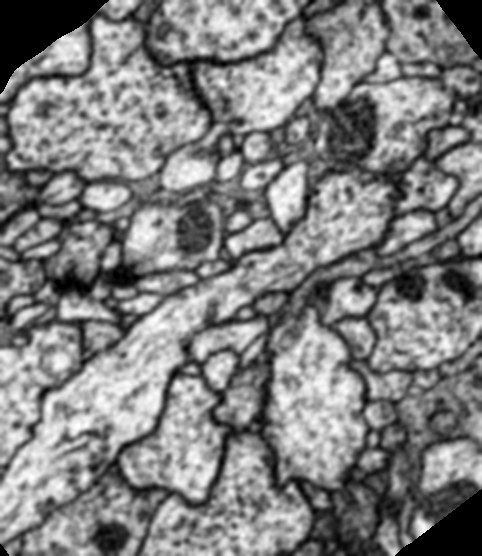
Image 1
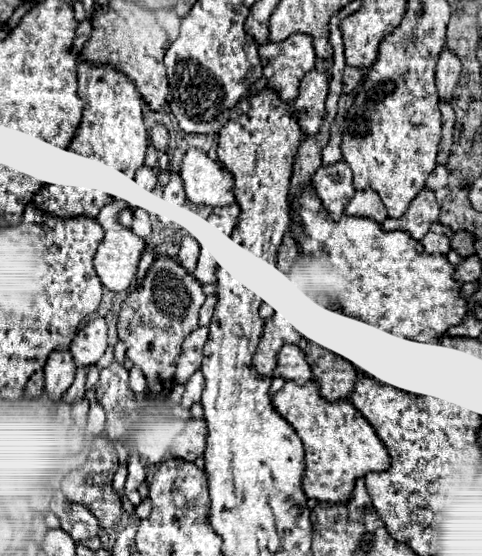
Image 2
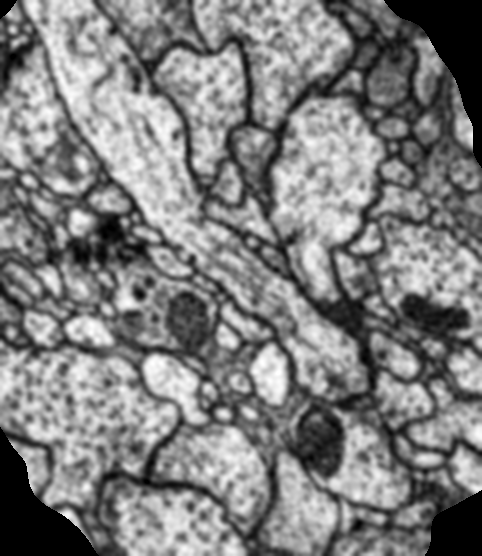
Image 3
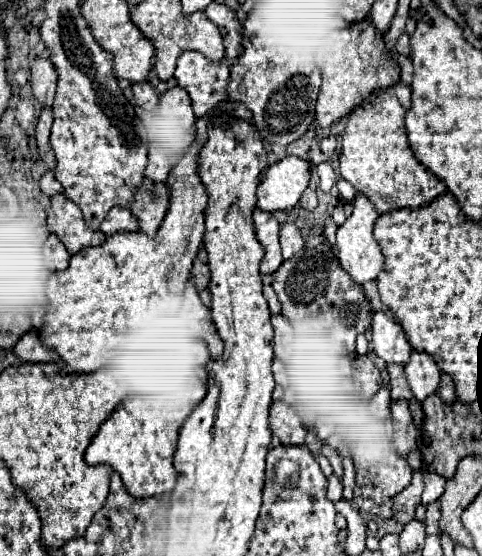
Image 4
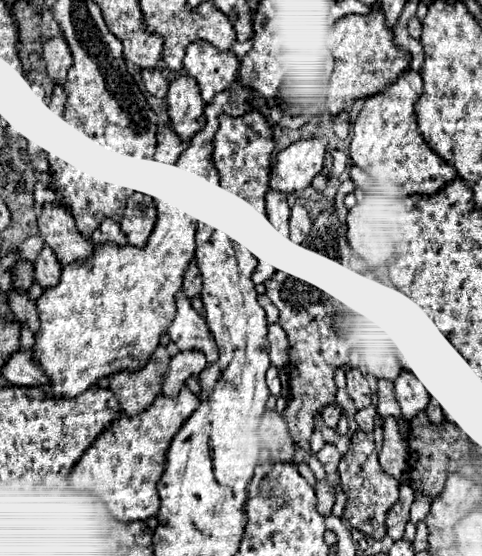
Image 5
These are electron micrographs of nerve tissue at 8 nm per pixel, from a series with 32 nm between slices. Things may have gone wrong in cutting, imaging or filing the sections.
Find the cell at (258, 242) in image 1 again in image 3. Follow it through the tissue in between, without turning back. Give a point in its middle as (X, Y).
(253, 330)

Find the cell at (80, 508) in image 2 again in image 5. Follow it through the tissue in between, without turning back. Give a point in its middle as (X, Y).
(397, 517)

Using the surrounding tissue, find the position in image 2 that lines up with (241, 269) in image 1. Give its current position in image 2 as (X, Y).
(228, 286)

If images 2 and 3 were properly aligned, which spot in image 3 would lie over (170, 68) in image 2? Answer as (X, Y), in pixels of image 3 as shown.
(316, 477)

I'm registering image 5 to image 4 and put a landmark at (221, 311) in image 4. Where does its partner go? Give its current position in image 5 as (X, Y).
(216, 318)

